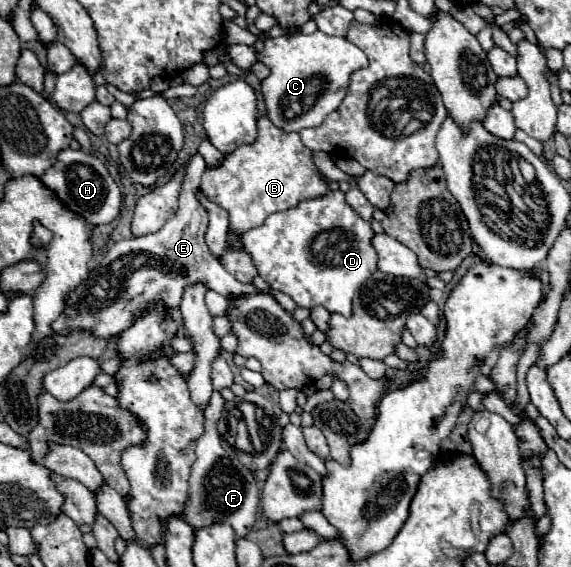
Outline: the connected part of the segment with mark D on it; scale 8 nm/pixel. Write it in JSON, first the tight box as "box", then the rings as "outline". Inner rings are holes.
{"box":[242,189,378,317],"outline":[[[338,189],[320,199],[300,201],[288,211],[272,213],[264,225],[244,233],[242,245],[252,255],[260,277],[272,289],[290,295],[298,307],[322,305],[330,313],[350,317],[354,293],[378,269],[372,237],[370,221],[364,221]],[[312,245],[318,245],[318,253],[312,251]]]}

